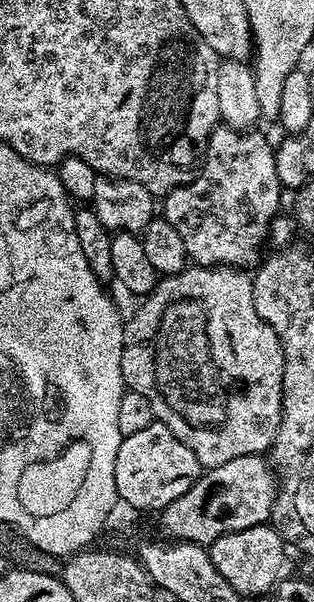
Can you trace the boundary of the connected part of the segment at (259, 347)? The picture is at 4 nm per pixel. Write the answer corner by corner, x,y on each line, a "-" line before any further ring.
189,265
189,266
187,266
187,267
185,267
185,268
184,268
184,270
182,270
182,271
179,271
179,272
178,272
178,273
174,273
174,274
173,274
173,275
165,275
165,276
163,276
163,278
161,278
161,279
160,279
160,280
159,280
159,282
157,282
157,285
156,285
156,288
155,288
155,289
153,289
153,291
151,291
151,293
150,293
150,294
148,294
148,295
145,295
145,296
143,296
143,298
141,298
141,299
140,299
140,300
139,300
139,303
140,303
140,308
138,308
138,309
137,309
137,311
136,311
136,312
134,312
134,313
133,313
133,315
132,315
132,316
130,316
130,317
129,317
129,316
127,316
127,319
126,319
126,322
125,322
125,325
124,325
124,340
123,340
123,341
122,341
122,377
123,377
123,378
124,378
124,385
125,385
125,388
127,388
127,390
130,390
130,391
133,391
133,392
134,392
134,393
142,393
142,397
146,397
146,401
150,401
150,409
151,409
151,410
152,410
152,413
153,413
153,416
154,416
154,419
155,419
155,422
157,422
157,423
161,423
161,424
162,424
162,425
166,425
166,429
170,429
170,433
174,433
174,437
178,437
178,441
182,441
182,442
183,442
183,443
185,443
185,445
186,445
186,446
188,446
188,448
189,448
189,449
190,449
190,453
194,453
194,457
198,457
198,461
199,461
199,462
200,462
200,465
201,465
201,468
204,468
204,469
207,469
207,468
210,468
210,467
217,467
217,466
218,466
218,465
226,465
226,461
234,461
234,457
246,457
246,456
247,456
247,455
258,455
258,454
261,454
261,453
264,453
264,452
267,452
267,451
268,451
268,450
269,450
269,448
271,448
271,445
272,445
272,442
273,442
273,441
274,441
274,437
275,437
275,436
276,436
276,433
277,433
277,431
278,431
278,425
279,425
279,424
280,424
280,417
281,417
281,413
282,413
282,377
283,377
283,376
284,376
284,350
283,350
283,349
282,349
282,345
281,345
281,344
280,344
280,338
279,338
279,337
278,337
278,333
274,333
274,329
270,329
270,325
266,325
266,321
262,321
262,317
258,317
258,309
254,309
254,293
253,293
253,292
252,292
252,275
251,275
251,274
249,274
249,272
248,272
248,271
247,271
247,270
244,270
244,269
241,269
241,268
239,268
239,267
197,267
197,266
195,266
195,265

